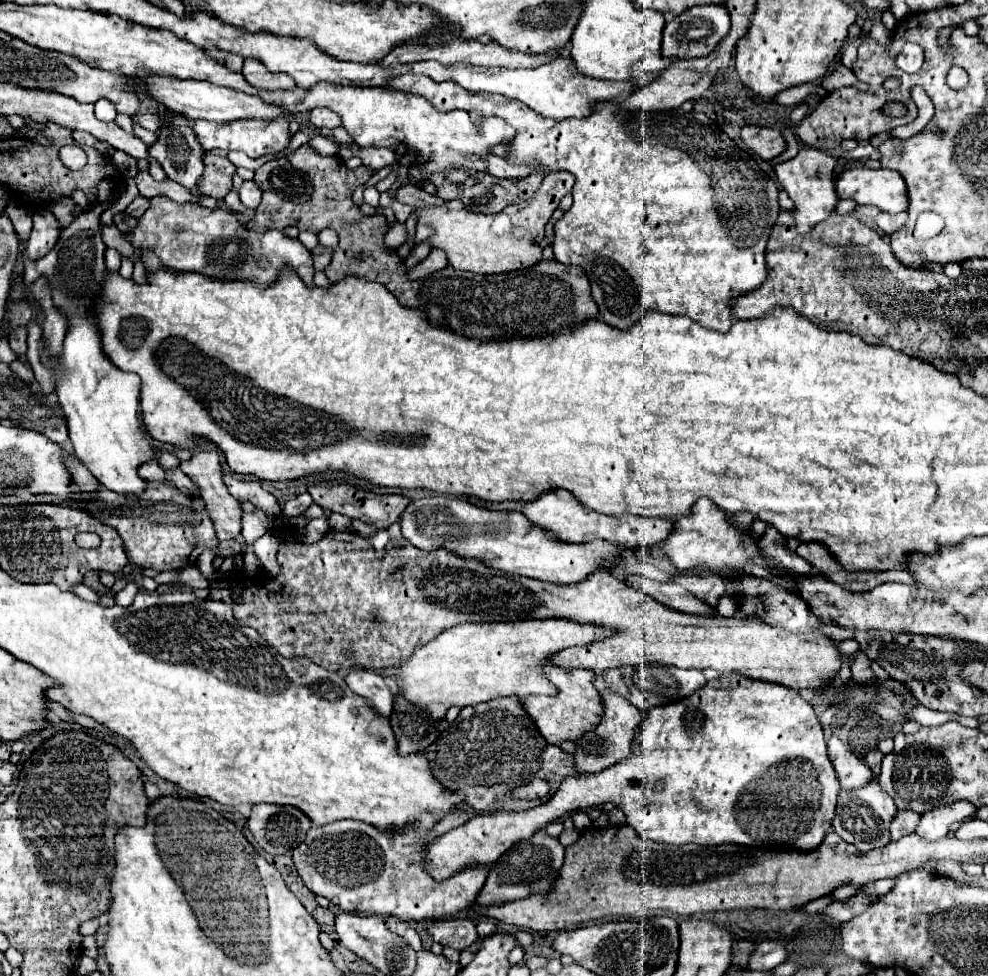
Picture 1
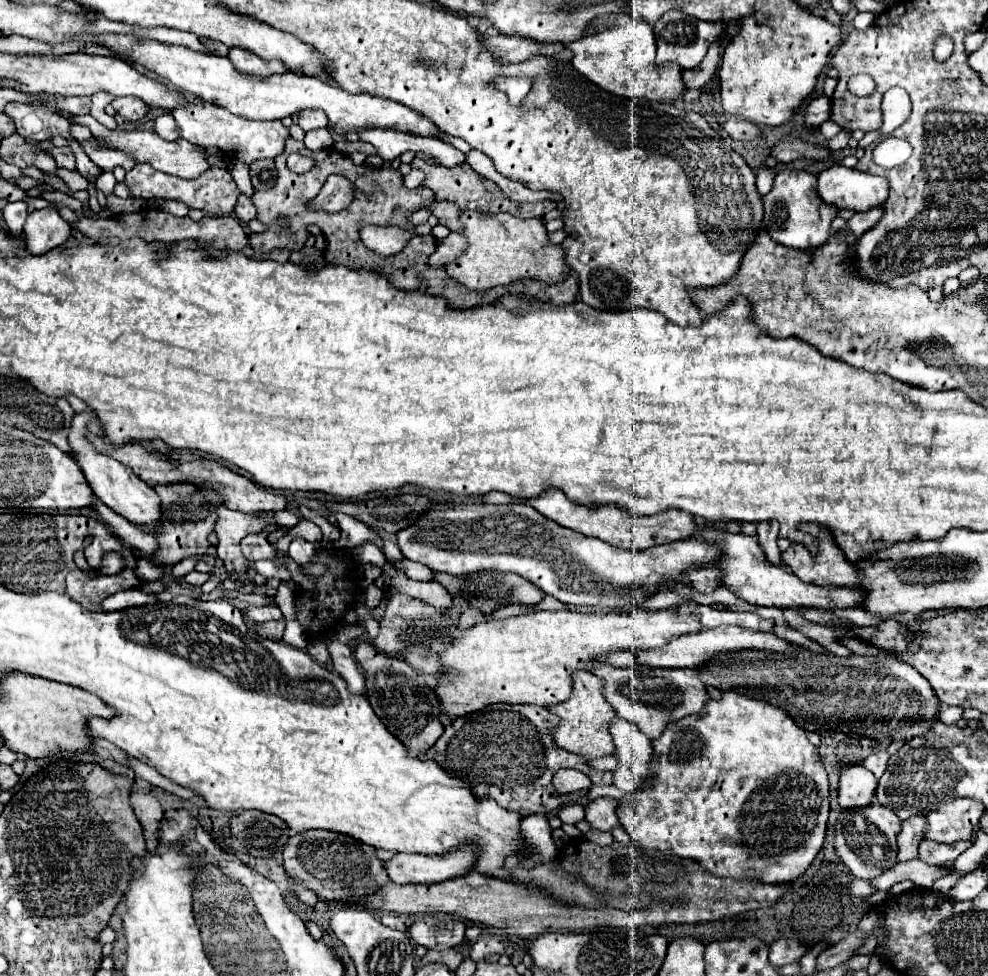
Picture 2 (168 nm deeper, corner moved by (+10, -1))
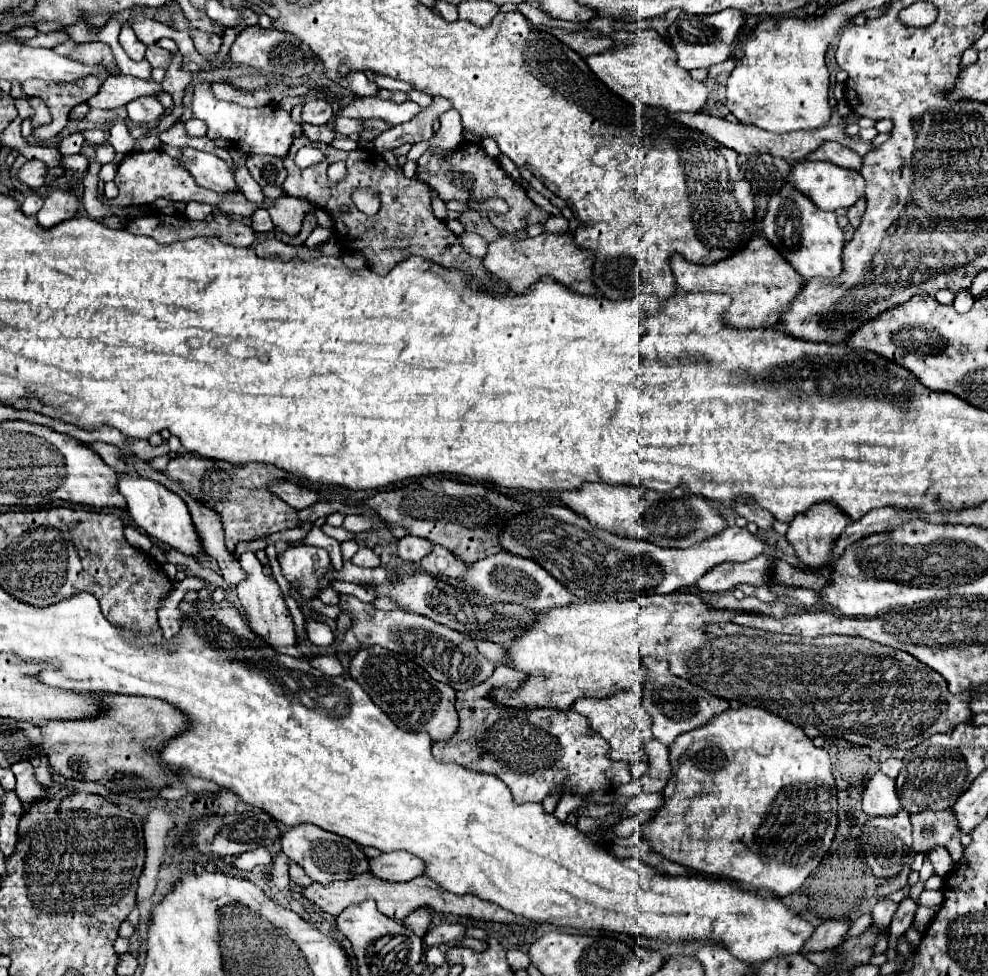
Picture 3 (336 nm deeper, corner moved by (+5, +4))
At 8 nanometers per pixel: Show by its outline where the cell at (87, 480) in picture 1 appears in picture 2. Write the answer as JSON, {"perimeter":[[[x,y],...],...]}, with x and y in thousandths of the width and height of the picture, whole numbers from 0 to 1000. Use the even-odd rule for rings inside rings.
{"perimeter":[[[97,514],[95,516],[95,523],[103,529],[103,533],[117,545],[117,549],[132,561],[138,561],[150,570],[154,570],[158,564],[160,564],[160,555],[156,549],[148,547],[146,543],[138,541],[136,537],[132,537],[128,531],[123,531],[121,527],[113,525],[107,516],[103,514]]]}

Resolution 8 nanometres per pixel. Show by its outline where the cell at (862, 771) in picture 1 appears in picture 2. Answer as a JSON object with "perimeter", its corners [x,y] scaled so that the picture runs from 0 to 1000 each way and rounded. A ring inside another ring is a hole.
{"perimeter":[[[872,783],[856,785],[850,793],[848,822],[854,830],[881,826],[887,822],[887,807],[889,807],[889,797]]]}

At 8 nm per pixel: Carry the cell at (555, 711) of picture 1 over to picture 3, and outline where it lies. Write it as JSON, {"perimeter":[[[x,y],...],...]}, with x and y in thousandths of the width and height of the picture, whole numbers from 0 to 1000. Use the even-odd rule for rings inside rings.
{"perimeter":[[[624,708],[622,712],[600,716],[600,714],[588,714],[580,720],[580,728],[594,735],[598,749],[602,749],[606,755],[610,755],[616,761],[616,778],[622,780],[645,780],[655,778],[651,769],[651,759],[661,757],[659,753],[659,737],[651,728],[651,724],[645,718],[645,710],[641,708]]]}

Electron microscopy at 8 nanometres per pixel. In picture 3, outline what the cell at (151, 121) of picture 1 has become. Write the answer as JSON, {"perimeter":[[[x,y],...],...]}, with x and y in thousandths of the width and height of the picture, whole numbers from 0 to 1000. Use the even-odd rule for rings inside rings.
{"perimeter":[[[189,122],[189,124],[185,124],[185,128],[187,128],[191,140],[203,140],[203,138],[207,138],[207,126],[201,124],[201,122]]]}

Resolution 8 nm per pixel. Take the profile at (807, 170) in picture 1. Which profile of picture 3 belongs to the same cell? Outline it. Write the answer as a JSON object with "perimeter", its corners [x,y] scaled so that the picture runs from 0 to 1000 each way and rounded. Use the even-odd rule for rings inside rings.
{"perimeter":[[[797,185],[793,192],[778,202],[776,218],[770,226],[772,241],[793,259],[793,263],[813,282],[813,286],[821,286],[825,282],[845,284],[851,278],[851,257],[855,251],[855,241],[847,231],[847,220],[843,216],[831,216],[809,198]]]}

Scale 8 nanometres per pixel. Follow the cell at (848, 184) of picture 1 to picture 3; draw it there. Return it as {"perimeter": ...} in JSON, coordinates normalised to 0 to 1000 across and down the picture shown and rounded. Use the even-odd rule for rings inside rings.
{"perimeter":[[[809,165],[803,169],[803,177],[797,181],[797,185],[805,188],[813,200],[817,200],[829,214],[833,216],[845,216],[845,214],[859,214],[876,200],[876,183],[865,173],[853,173],[837,165]]]}

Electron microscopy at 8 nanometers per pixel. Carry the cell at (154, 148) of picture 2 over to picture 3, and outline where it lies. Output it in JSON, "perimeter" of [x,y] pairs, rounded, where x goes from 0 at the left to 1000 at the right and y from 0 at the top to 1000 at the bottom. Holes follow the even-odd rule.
{"perimeter":[[[185,151],[179,165],[207,194],[216,194],[220,198],[240,194],[234,173],[228,169],[228,165],[224,165],[214,157],[205,157],[195,151]]]}

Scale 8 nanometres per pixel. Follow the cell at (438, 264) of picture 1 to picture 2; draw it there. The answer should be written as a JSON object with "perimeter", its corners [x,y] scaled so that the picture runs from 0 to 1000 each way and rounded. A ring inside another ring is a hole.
{"perimeter":[[[457,238],[453,244],[443,248],[439,262],[433,264],[435,273],[451,273],[455,266],[462,266],[472,256],[472,244],[464,238]]]}

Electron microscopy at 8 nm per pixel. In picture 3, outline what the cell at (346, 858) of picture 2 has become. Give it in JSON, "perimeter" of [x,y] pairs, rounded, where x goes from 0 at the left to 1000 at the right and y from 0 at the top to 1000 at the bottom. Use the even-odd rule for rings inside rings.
{"perimeter":[[[303,845],[293,849],[286,858],[284,858],[284,868],[286,874],[299,882],[301,886],[305,886],[309,890],[309,894],[321,903],[321,905],[337,905],[337,903],[347,903],[347,901],[357,901],[369,892],[373,892],[373,880],[367,874],[367,868],[355,860],[349,860],[345,856],[327,851],[319,845]]]}

